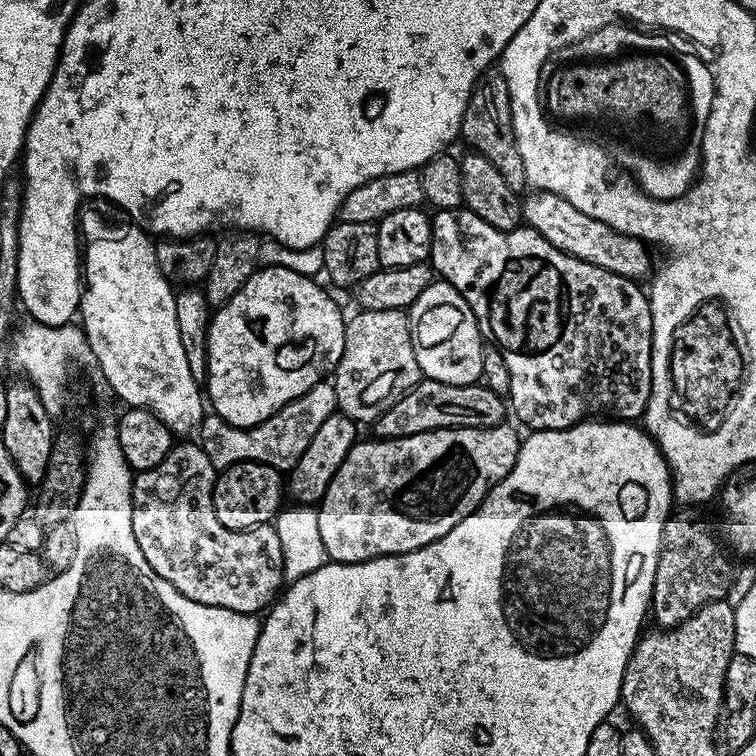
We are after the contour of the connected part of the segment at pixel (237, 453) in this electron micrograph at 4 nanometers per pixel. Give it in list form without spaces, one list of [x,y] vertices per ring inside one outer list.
[[[321,382],[253,428],[235,428],[234,425],[227,424],[221,416],[205,415],[198,429],[198,443],[217,470],[247,460],[269,464],[272,468],[291,470],[298,458],[302,458],[302,450],[310,446],[310,438],[314,438],[318,426],[322,426],[322,422],[326,422],[326,418],[330,418],[335,411],[337,407],[334,386],[331,382]]]

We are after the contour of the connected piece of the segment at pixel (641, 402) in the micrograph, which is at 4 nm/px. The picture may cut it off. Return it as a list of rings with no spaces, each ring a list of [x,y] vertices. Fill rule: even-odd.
[[[466,207],[442,208],[432,216],[432,254],[430,265],[433,273],[443,283],[454,286],[466,298],[471,306],[472,313],[476,319],[476,325],[480,327],[481,337],[491,342],[500,349],[502,358],[510,370],[510,408],[516,411],[516,416],[528,427],[528,430],[545,432],[546,430],[562,430],[572,428],[575,424],[581,423],[585,418],[615,418],[620,422],[636,422],[639,416],[642,417],[648,410],[648,399],[651,394],[651,310],[648,305],[649,297],[645,289],[634,280],[627,280],[625,276],[619,276],[613,272],[602,270],[598,266],[590,266],[590,262],[582,262],[546,242],[542,234],[534,229],[521,226],[503,232],[490,222],[482,222],[478,214],[474,214]]]

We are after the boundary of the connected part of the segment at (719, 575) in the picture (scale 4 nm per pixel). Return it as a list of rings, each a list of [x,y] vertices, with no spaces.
[[[696,510],[673,511],[662,530],[662,546],[658,554],[658,570],[654,574],[654,586],[652,587],[652,603],[650,605],[651,619],[656,619],[661,629],[676,628],[682,622],[686,622],[694,616],[702,606],[706,606],[715,600],[725,599],[734,579],[734,569],[724,553],[725,545],[716,541],[712,528],[699,516]]]

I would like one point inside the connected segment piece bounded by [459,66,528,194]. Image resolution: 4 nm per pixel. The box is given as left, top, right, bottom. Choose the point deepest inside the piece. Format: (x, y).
(487, 127)

